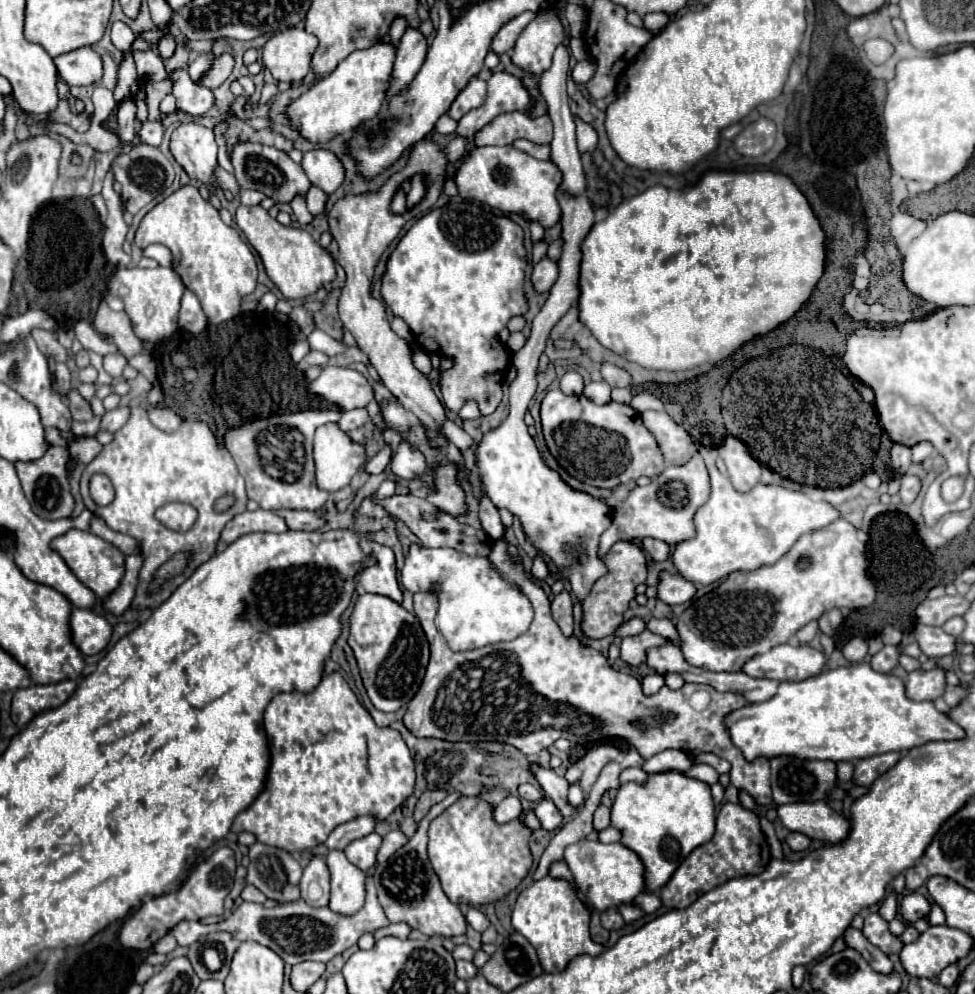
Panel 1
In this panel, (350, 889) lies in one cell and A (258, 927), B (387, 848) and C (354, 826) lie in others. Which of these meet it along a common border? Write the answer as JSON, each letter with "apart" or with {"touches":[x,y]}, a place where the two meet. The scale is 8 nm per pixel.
{"A":{"touches":[347,914]},"B":"apart","C":{"touches":[336,848]}}

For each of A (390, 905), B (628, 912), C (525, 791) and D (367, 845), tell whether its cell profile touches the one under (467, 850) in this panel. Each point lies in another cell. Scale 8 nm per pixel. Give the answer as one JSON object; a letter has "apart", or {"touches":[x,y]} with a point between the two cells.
{"A":{"touches":[440,883]},"B":"apart","C":"apart","D":"apart"}

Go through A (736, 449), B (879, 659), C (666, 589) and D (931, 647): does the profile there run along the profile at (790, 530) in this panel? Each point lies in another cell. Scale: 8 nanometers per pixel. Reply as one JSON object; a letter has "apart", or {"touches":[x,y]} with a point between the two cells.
{"A":{"touches":[741,491]},"B":"apart","C":{"touches":[685,579]},"D":"apart"}

